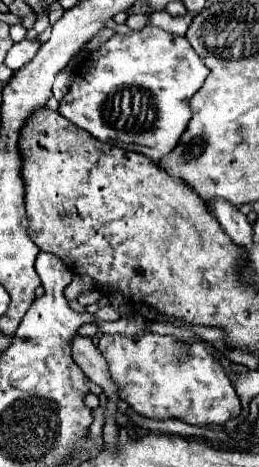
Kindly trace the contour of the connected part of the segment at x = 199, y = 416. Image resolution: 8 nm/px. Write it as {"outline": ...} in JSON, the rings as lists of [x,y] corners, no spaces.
{"outline":[[[139,332],[137,340],[125,334],[103,334],[97,346],[101,354],[107,358],[111,378],[119,386],[121,400],[125,400],[141,416],[153,420],[175,418],[193,426],[207,426],[207,424],[223,426],[225,422],[241,414],[241,400],[235,388],[231,386],[231,380],[227,378],[219,360],[211,354],[211,350],[201,340],[181,342],[175,336],[161,336],[153,332]]]}

